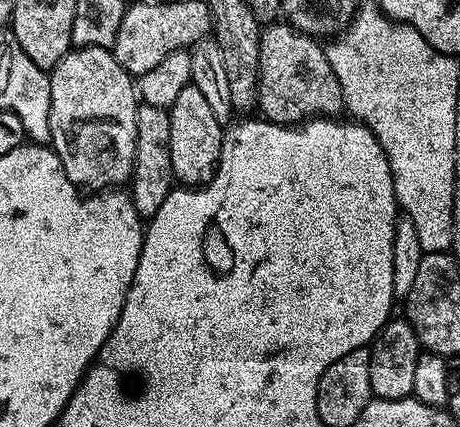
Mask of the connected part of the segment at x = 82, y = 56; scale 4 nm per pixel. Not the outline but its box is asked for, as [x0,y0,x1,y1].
[48,47,134,142]

